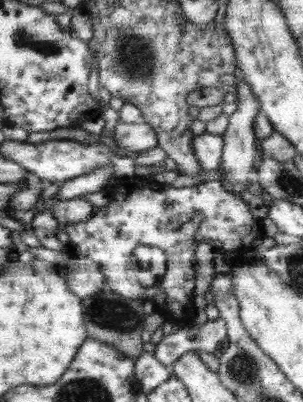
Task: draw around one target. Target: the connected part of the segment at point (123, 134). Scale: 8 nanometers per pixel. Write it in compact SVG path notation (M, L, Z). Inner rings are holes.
M120 121L111 129L116 145L128 151L142 152L157 146L156 131L152 130L152 126L146 122Z

